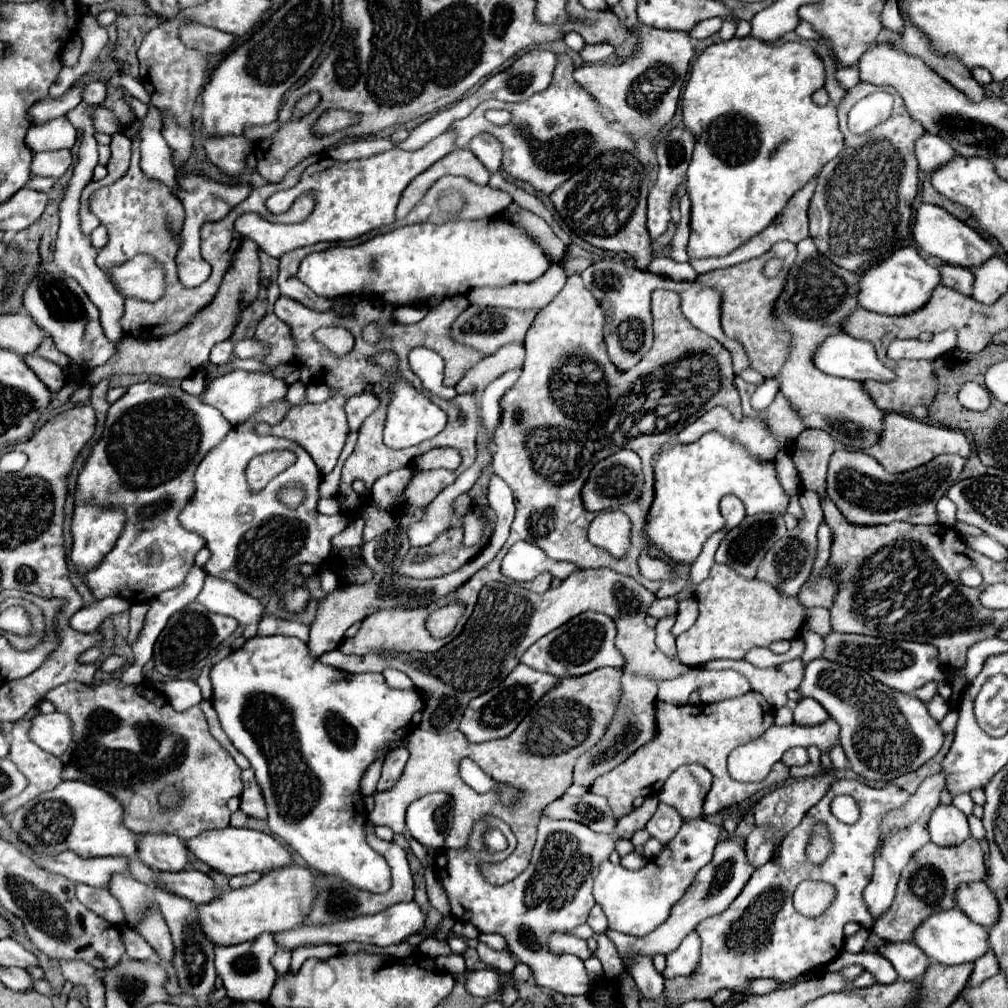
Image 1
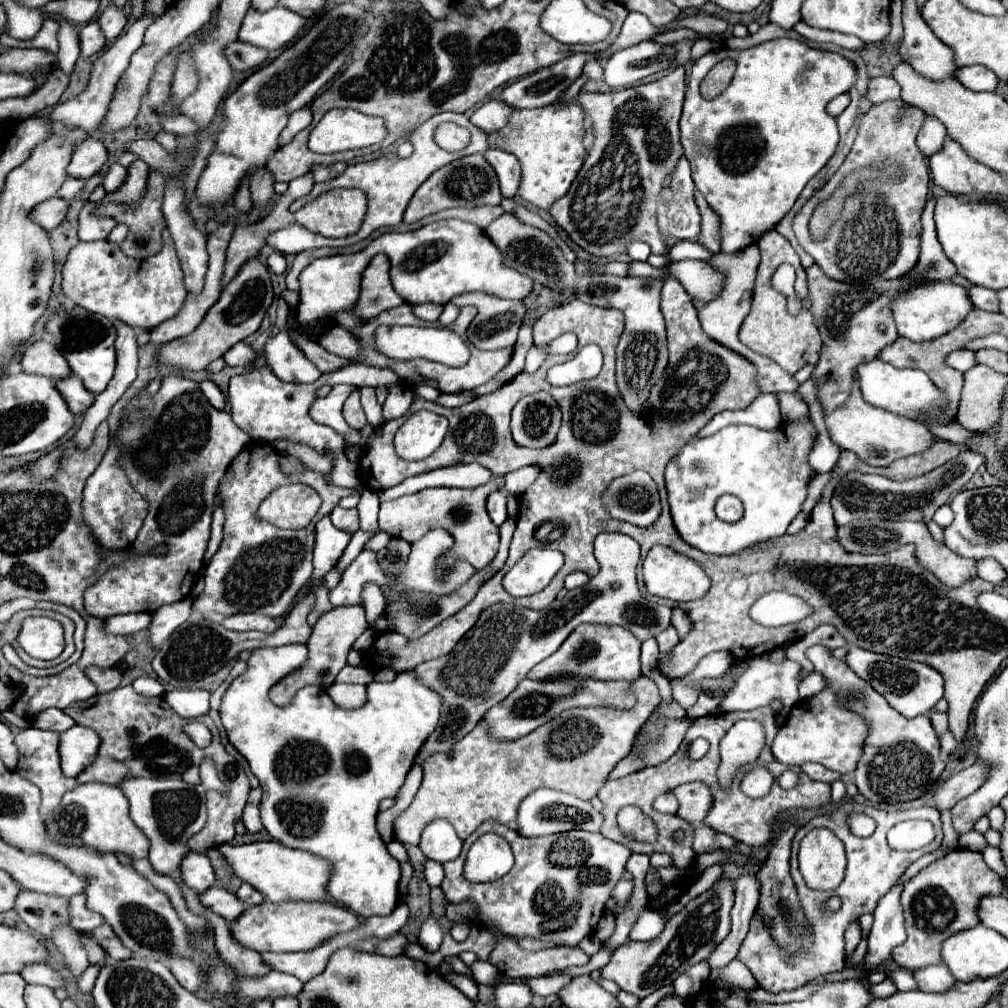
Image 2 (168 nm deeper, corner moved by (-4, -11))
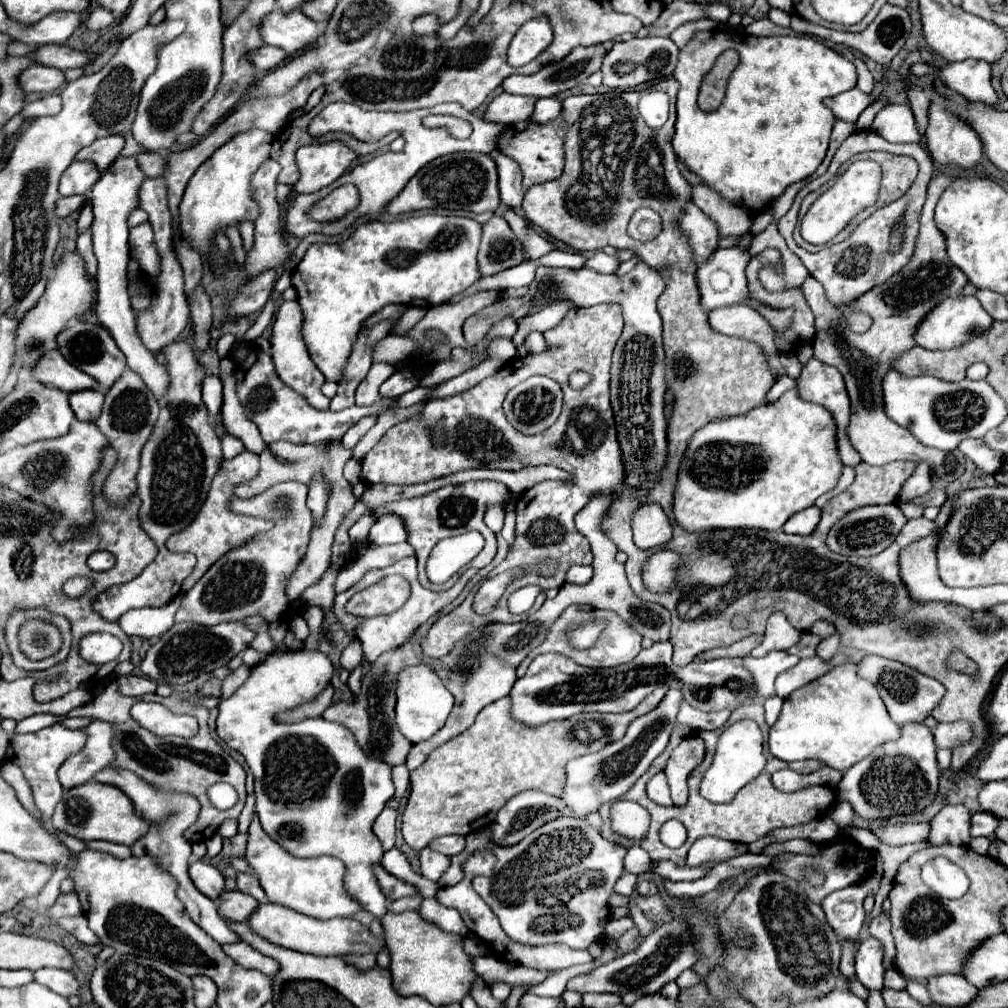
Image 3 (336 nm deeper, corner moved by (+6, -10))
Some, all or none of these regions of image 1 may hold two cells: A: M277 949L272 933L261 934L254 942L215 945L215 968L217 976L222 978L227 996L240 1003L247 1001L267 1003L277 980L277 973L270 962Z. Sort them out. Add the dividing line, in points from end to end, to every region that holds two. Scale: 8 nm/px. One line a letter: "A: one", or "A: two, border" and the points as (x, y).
A: one

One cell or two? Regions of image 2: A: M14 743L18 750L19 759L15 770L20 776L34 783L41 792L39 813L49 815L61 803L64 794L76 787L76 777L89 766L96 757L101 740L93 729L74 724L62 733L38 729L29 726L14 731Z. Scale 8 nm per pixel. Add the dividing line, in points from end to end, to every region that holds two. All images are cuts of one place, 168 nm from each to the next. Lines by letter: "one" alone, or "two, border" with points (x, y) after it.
A: two, border (59, 734), (58, 758), (60, 769), (67, 776), (74, 778)

